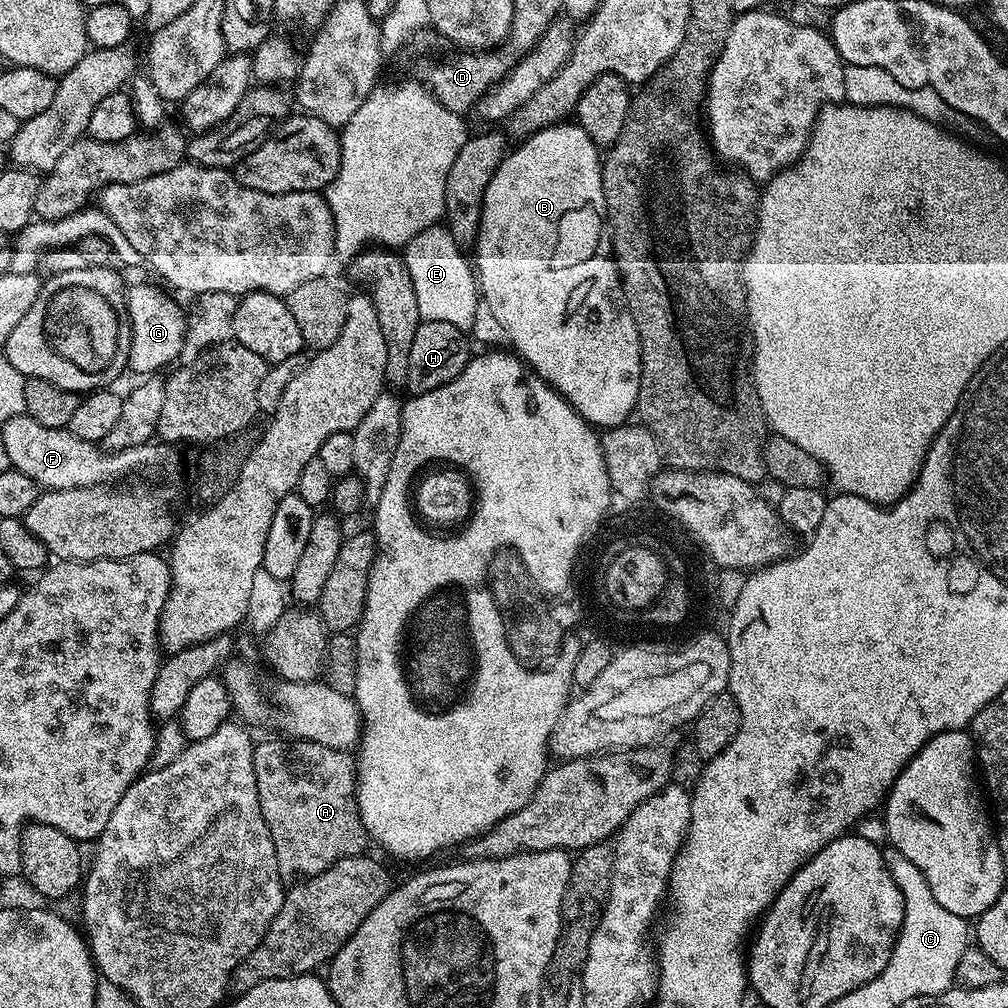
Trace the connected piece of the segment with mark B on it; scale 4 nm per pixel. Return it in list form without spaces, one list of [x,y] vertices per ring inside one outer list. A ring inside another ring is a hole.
[[[575,122],[551,124],[517,144],[490,178],[480,204],[474,273],[483,307],[488,307],[497,326],[512,339],[515,355],[556,389],[583,420],[600,430],[616,428],[629,423],[636,411],[640,339],[624,303],[612,245],[606,239],[601,153],[596,153],[596,143]]]

